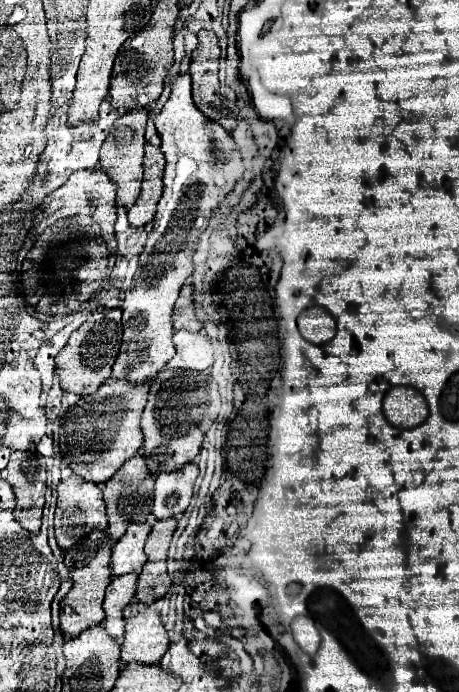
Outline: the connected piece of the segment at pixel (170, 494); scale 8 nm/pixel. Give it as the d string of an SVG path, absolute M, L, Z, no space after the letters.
M194 462L184 464L184 468L176 472L158 472L152 514L158 520L182 514L192 500L196 478L198 466Z

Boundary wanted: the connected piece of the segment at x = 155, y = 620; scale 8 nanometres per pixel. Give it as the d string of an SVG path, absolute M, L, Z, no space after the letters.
M130 602L124 610L126 634L122 644L122 662L158 664L168 650L168 634L154 606Z

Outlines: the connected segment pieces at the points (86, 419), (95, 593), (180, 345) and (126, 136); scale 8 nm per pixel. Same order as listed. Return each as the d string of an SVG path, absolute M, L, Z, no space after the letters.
M108 380L96 392L82 396L76 406L72 406L62 416L60 428L60 450L62 458L68 462L72 472L80 474L88 482L106 482L128 456L138 452L144 442L144 432L140 428L142 410L148 400L150 382L146 384L126 384L126 380Z
M94 530L90 532L88 538L82 538L74 548L70 548L64 556L64 564L70 568L70 578L74 580L74 586L66 594L66 598L60 602L60 626L62 632L72 636L78 636L86 628L92 628L104 620L104 610L102 610L102 600L104 600L104 590L110 584L110 552L112 548L108 546L110 538L108 532Z
M178 330L174 334L174 344L176 344L176 356L166 364L168 368L184 368L184 370L202 372L214 364L216 352L214 352L210 336L204 330L200 332Z
M144 108L122 112L122 116L114 122L114 126L110 128L110 132L100 148L100 166L118 184L118 192L116 192L118 208L132 208L140 194L142 158L144 158L144 144L146 144L146 140L144 140L146 120L148 120L148 110L144 110Z

